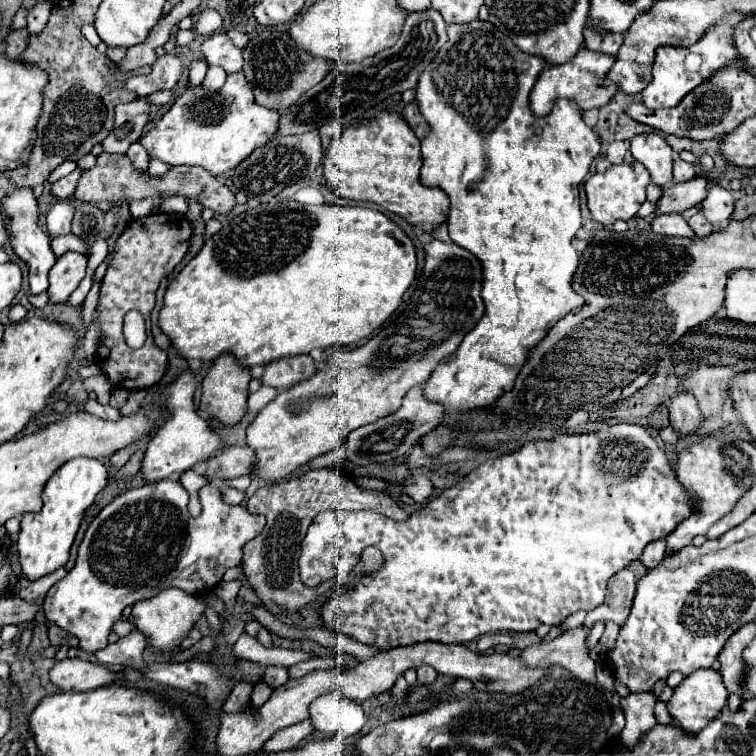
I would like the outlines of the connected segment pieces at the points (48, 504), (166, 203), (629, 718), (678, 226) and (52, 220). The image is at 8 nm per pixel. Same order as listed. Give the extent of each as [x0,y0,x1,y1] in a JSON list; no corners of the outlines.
[[17,458,109,580],[159,196,187,214],[619,692,655,748],[651,214,695,238],[47,202,75,240]]

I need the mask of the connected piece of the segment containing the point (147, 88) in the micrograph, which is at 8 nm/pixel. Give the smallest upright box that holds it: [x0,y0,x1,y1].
[125,54,183,96]

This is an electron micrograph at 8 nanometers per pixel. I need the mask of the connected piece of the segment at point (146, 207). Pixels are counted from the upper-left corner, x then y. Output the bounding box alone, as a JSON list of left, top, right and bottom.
[130,198,154,218]

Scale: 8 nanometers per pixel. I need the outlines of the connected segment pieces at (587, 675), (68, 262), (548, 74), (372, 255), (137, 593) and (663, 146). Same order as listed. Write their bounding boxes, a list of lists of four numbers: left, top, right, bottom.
[[521,628,595,684],[49,251,88,304],[529,48,617,118],[159,202,417,368],[47,478,265,654],[631,134,673,186]]

